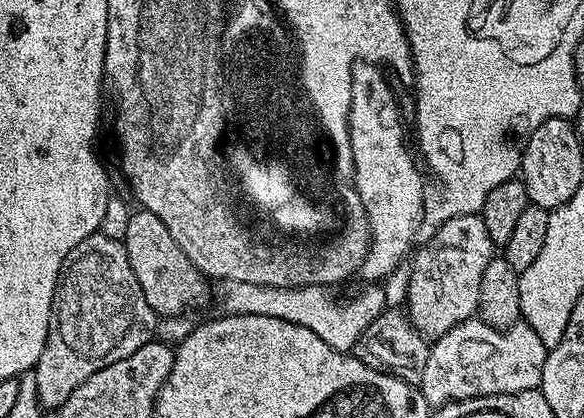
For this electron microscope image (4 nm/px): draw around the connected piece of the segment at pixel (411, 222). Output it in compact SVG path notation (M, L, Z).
M351 138L351 158L355 168L353 189L359 194L371 228L371 250L363 260L361 270L362 280L367 283L382 282L404 264L413 249L411 240L416 240L419 225L423 222L423 177L419 174L416 158L413 153L411 158L407 150L407 144L406 140L398 138L392 141L356 141Z

